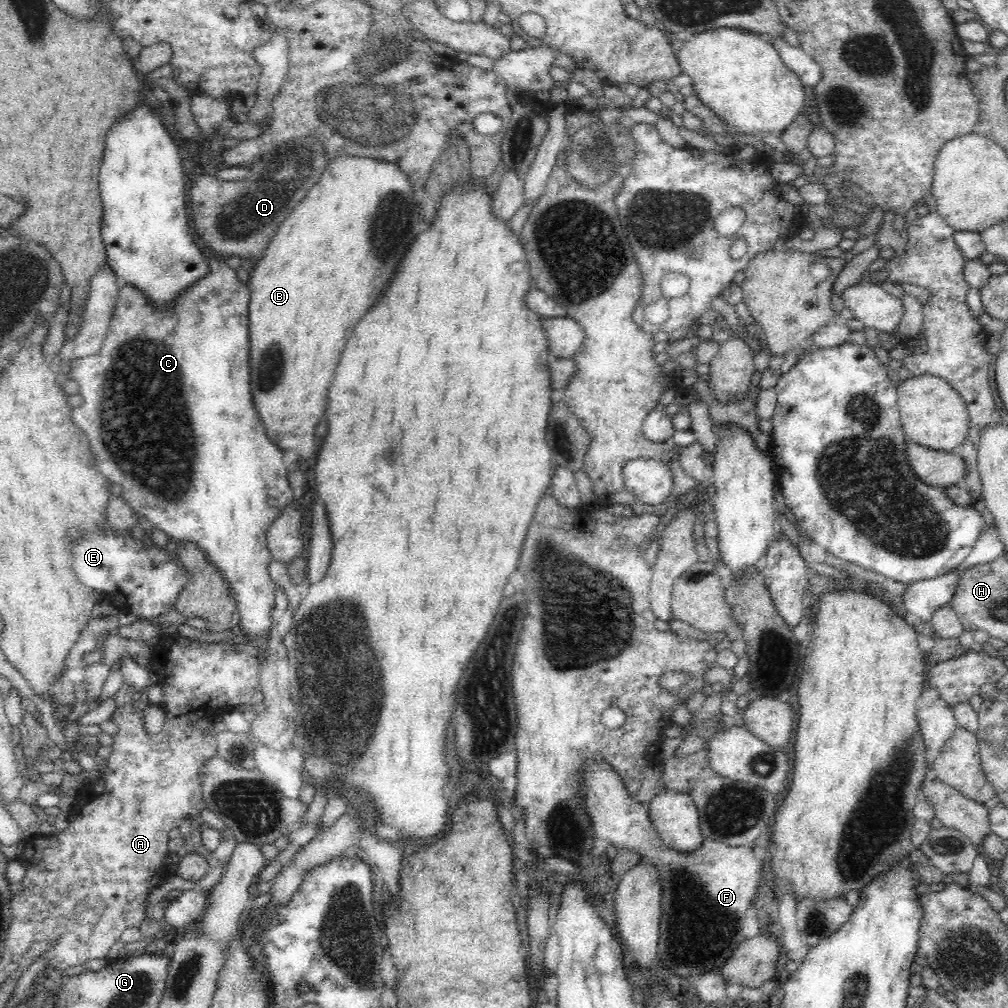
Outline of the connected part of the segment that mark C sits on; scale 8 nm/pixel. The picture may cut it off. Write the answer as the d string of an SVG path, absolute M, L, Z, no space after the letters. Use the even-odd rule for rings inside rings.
M210 258L210 274L204 276L202 280L198 280L191 289L184 289L184 292L179 295L180 298L176 298L174 304L166 306L166 312L155 312L155 308L142 291L138 291L132 286L121 286L114 316L108 325L101 349L96 354L70 361L69 376L80 385L79 394L82 398L81 405L71 409L70 419L89 440L95 464L102 476L110 484L119 484L122 487L121 496L135 515L146 517L154 526L153 528L162 530L168 536L168 540L174 541L175 544L182 541L194 543L196 547L200 547L200 550L204 551L208 561L218 569L222 579L228 583L230 595L236 603L236 614L239 615L239 621L234 628L237 633L242 633L247 638L246 644L249 646L249 651L261 665L267 659L269 646L267 641L273 622L271 612L275 605L274 593L279 588L270 579L268 573L268 566L272 564L274 558L267 545L267 532L269 527L276 522L276 518L280 518L280 514L293 501L293 498L292 488L286 479L284 461L282 461L283 452L278 449L278 445L274 445L264 435L264 425L262 425L260 415L254 409L254 403L250 397L251 379L249 376L250 367L248 367L250 291L246 284L238 279L236 270L232 269L228 262L223 263L222 260ZM268 498L276 498L278 509L268 507L266 504Z

